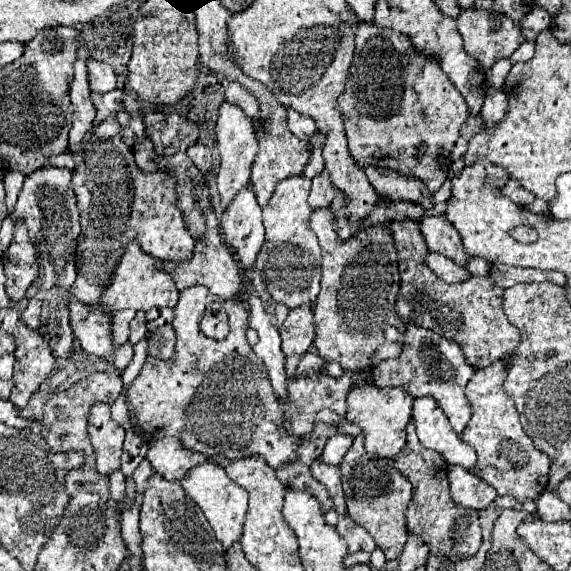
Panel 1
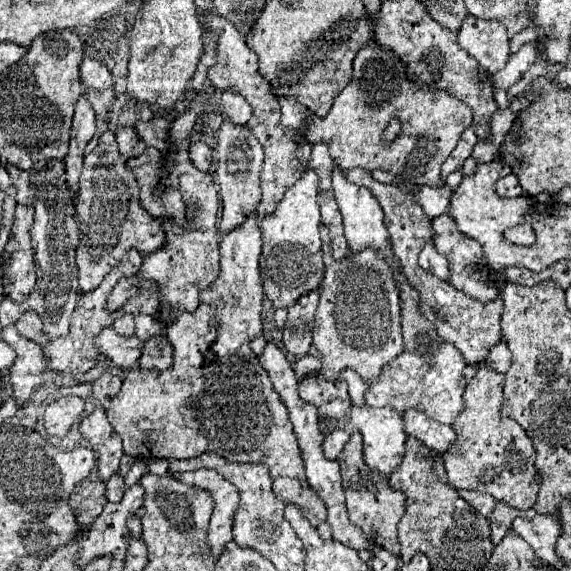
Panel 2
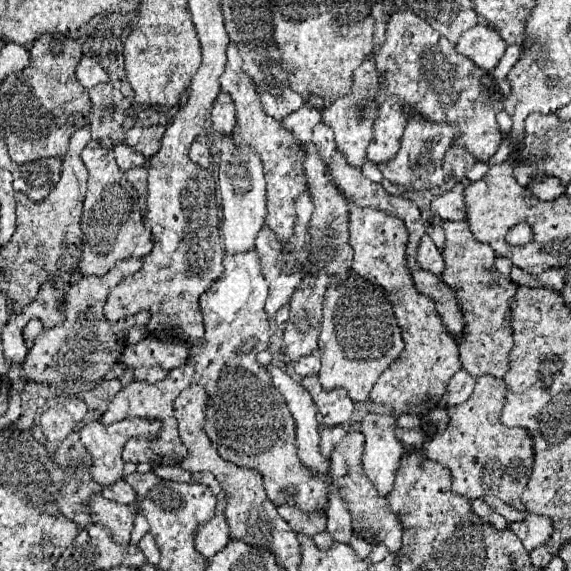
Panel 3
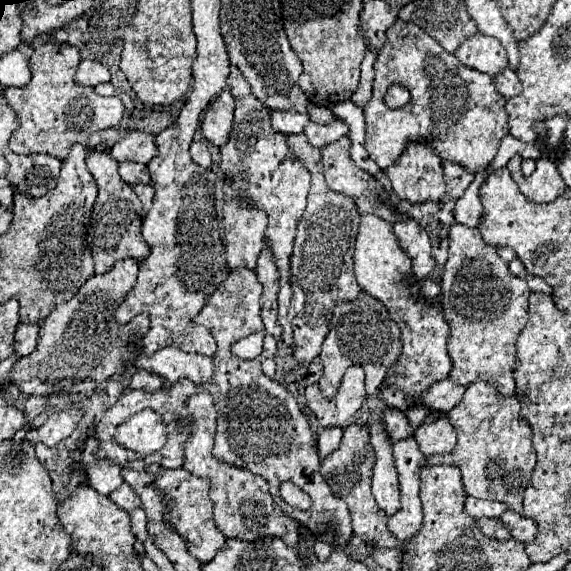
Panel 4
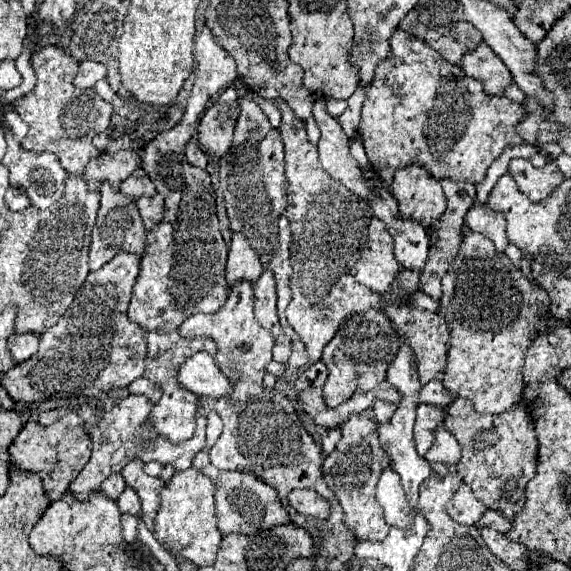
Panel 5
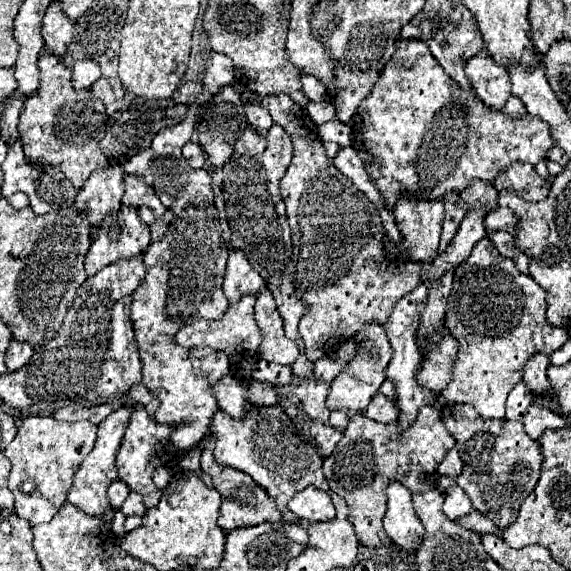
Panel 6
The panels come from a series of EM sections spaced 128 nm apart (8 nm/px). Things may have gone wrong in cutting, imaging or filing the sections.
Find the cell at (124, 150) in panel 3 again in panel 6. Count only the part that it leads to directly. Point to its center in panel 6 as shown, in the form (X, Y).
(136, 191)

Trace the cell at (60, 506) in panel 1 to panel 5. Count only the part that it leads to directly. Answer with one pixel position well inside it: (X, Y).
(12, 566)

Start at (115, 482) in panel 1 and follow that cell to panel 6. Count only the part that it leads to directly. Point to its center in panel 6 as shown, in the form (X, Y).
(135, 505)

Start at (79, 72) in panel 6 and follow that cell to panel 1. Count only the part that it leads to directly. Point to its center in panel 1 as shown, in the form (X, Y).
(102, 79)

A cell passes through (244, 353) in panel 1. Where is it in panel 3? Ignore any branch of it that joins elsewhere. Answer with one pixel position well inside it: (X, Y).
(247, 419)

